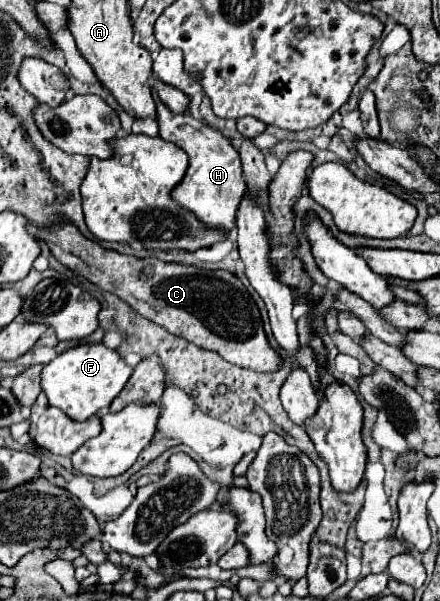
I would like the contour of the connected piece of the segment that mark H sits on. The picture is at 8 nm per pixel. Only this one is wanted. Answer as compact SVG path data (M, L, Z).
M154 94L156 110L158 110L158 124L160 124L160 138L166 142L176 144L182 148L188 158L188 170L182 182L172 190L172 200L178 202L182 208L192 212L206 228L220 230L228 234L234 228L236 212L246 196L246 182L240 168L240 156L232 148L230 140L224 138L218 130L212 126L194 120L190 114L174 114L170 108L166 108L160 98Z

